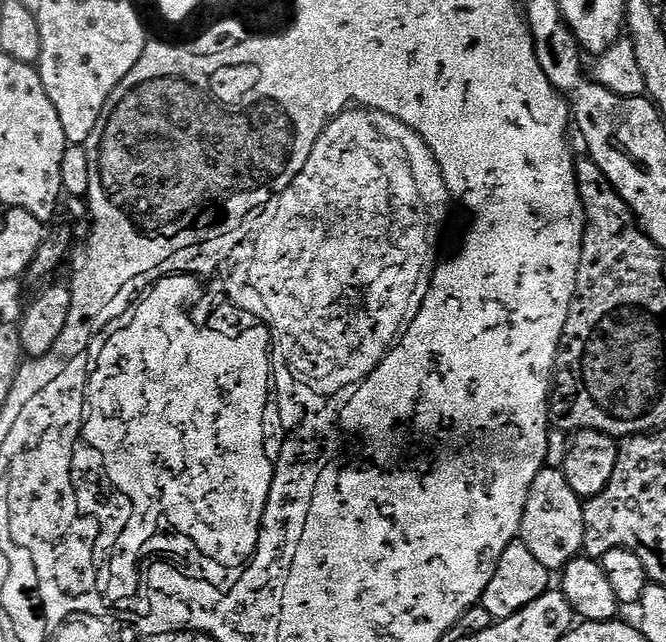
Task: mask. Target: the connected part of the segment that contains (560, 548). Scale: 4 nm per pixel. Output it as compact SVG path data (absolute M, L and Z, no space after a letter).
M545 466L538 478L534 478L534 486L530 486L530 494L526 498L518 540L552 574L559 573L574 557L583 553L584 500L570 490L570 482L566 482L561 469Z

